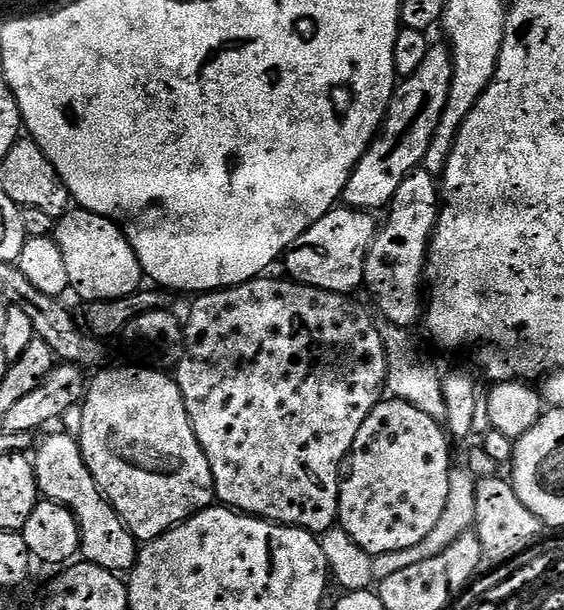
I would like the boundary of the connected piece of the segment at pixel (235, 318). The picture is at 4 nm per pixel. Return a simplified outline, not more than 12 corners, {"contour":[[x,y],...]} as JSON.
{"contour":[[199,295],[176,379],[219,505],[325,534],[383,399],[349,295]]}

